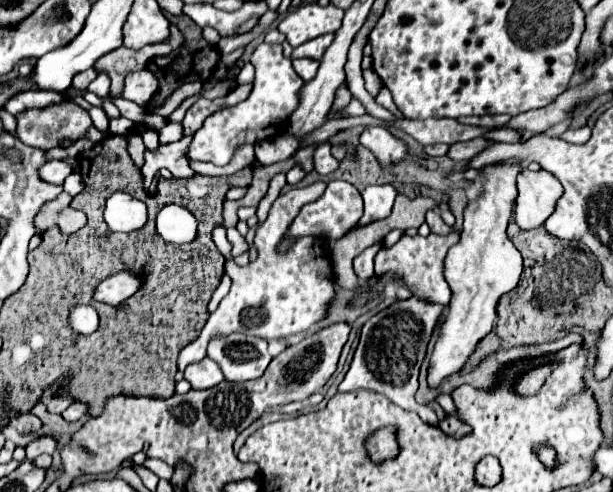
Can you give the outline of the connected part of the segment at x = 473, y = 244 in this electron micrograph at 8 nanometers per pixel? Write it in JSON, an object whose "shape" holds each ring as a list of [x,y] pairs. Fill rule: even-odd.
{"shape":[[[518,159],[486,165],[484,193],[476,201],[470,201],[464,209],[464,231],[460,235],[460,243],[454,245],[446,257],[444,275],[452,289],[452,301],[448,305],[448,315],[442,323],[440,339],[436,341],[430,359],[428,367],[430,387],[436,387],[444,377],[462,369],[464,361],[474,351],[476,343],[492,329],[498,299],[518,285],[522,273],[522,257],[506,233],[516,199],[518,173],[520,173]]]}

